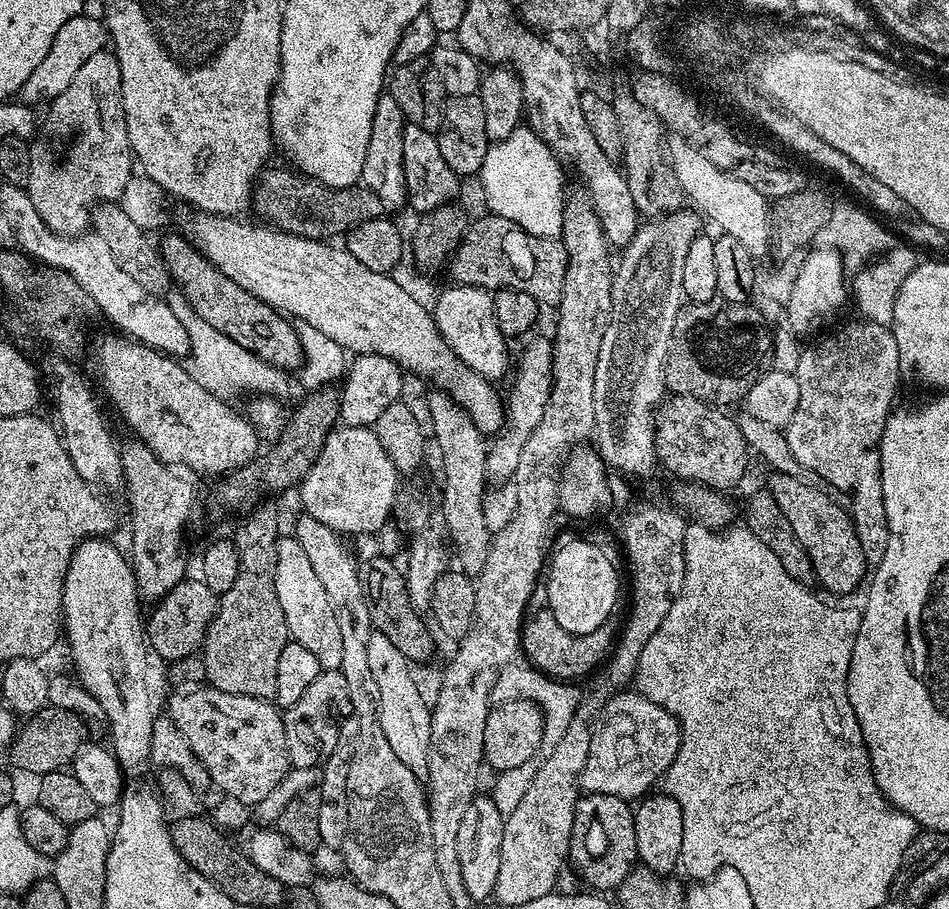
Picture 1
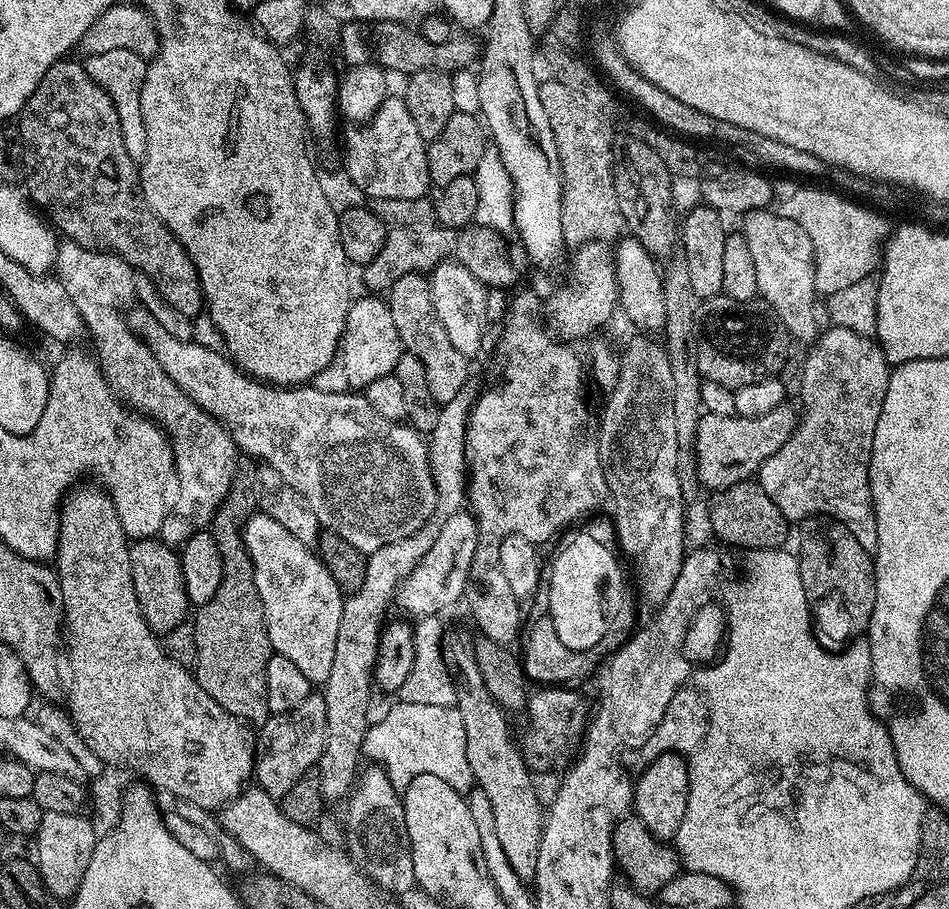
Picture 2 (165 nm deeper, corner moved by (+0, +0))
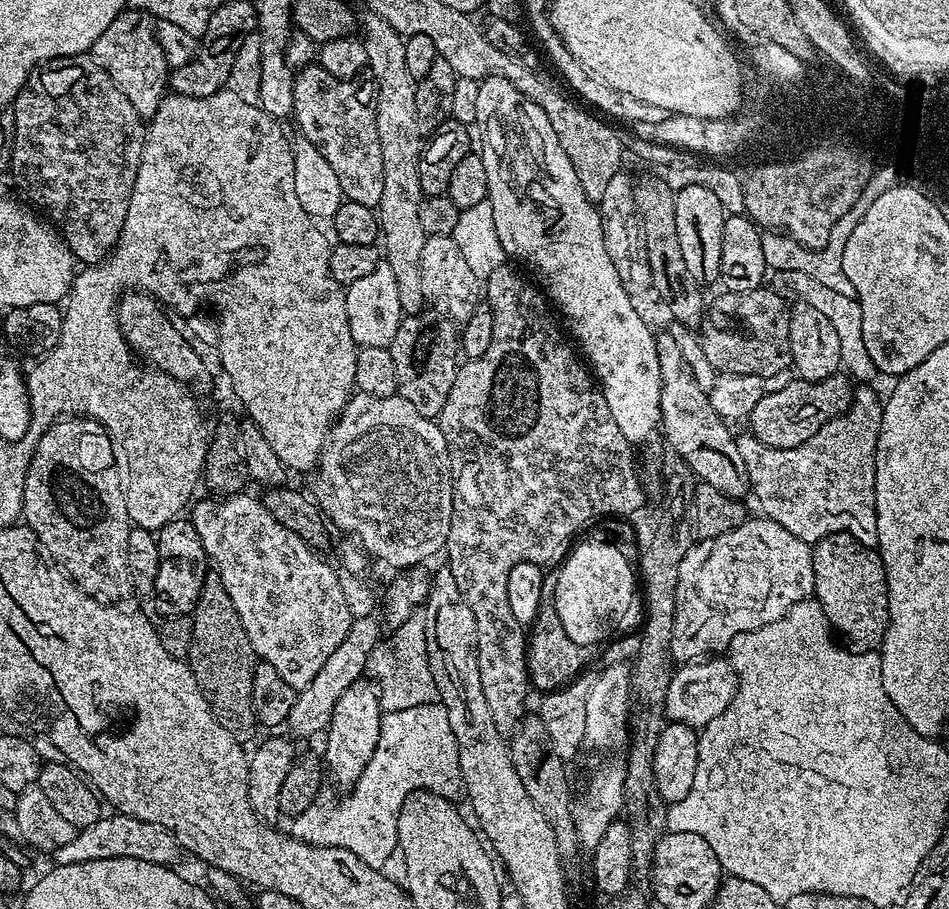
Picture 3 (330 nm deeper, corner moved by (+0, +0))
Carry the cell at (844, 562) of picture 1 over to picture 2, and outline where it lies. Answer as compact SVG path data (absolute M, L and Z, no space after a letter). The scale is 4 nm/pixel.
M820 516L818 522L820 524L807 525L809 528L805 530L804 537L800 540L800 548L798 547L802 586L806 590L814 631L820 643L829 650L839 650L861 634L867 633L876 601L876 565L873 553L862 550L858 538L850 534L850 530L841 520L832 516Z

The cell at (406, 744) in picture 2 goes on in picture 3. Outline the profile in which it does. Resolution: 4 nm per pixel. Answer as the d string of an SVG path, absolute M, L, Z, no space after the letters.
M443 704L384 712L380 717L378 746L366 770L362 770L362 778L345 795L349 796L333 808L307 808L295 817L291 835L317 848L350 850L366 866L383 869L398 848L398 814L406 798L412 792L440 786L436 784L448 784L449 793L459 793L464 787L458 766L458 742L454 730L450 730L450 714L446 714Z

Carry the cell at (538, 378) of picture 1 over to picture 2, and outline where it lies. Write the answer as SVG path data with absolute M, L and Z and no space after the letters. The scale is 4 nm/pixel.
M461 510L440 521L438 538L434 546L426 550L424 557L410 570L407 578L396 590L395 607L401 608L412 618L435 617L443 608L460 604L464 595L466 578L470 574L470 562L474 562L474 550L478 546L478 526L471 511Z

